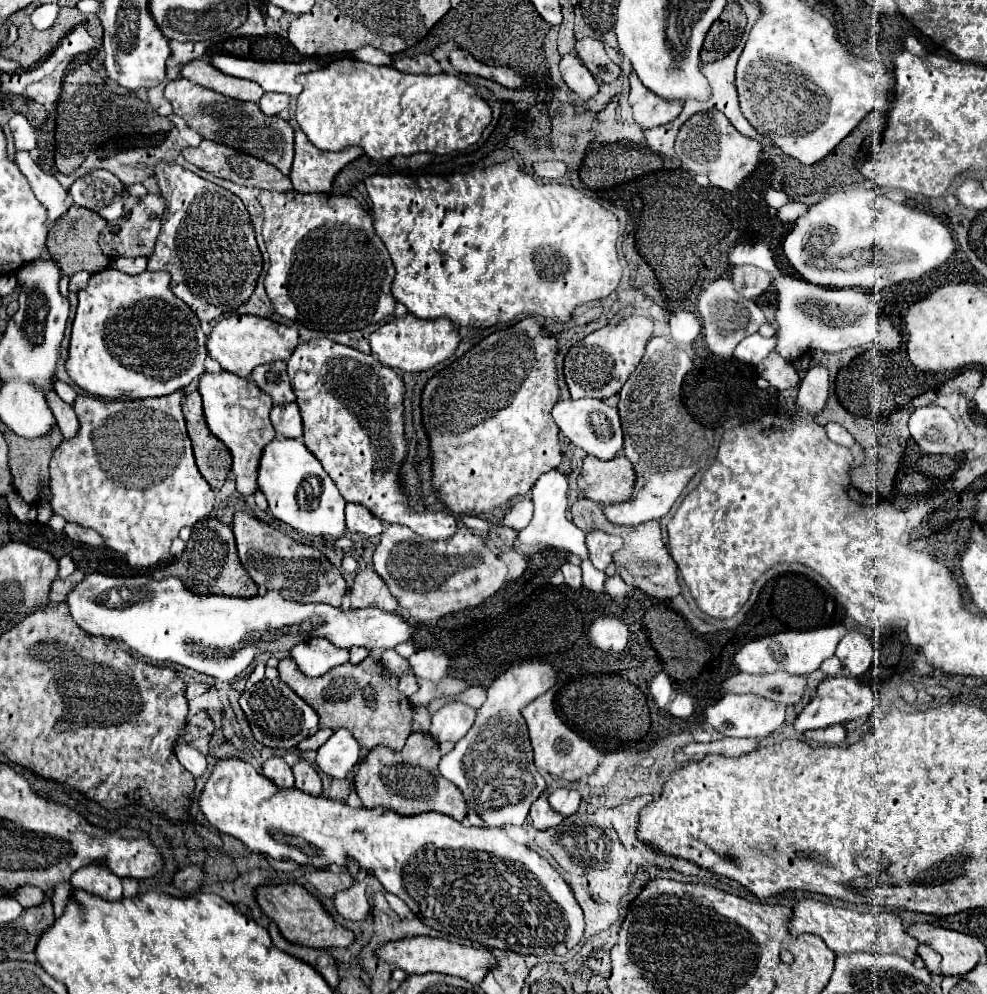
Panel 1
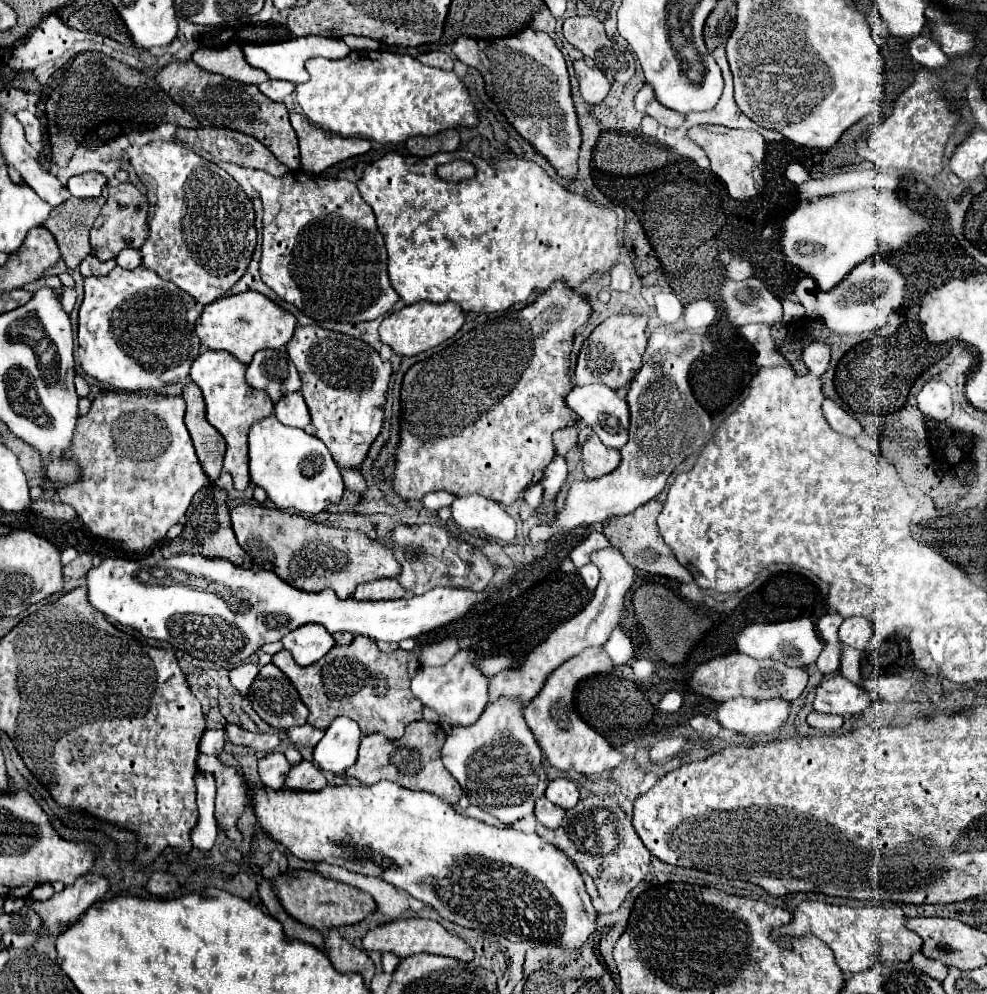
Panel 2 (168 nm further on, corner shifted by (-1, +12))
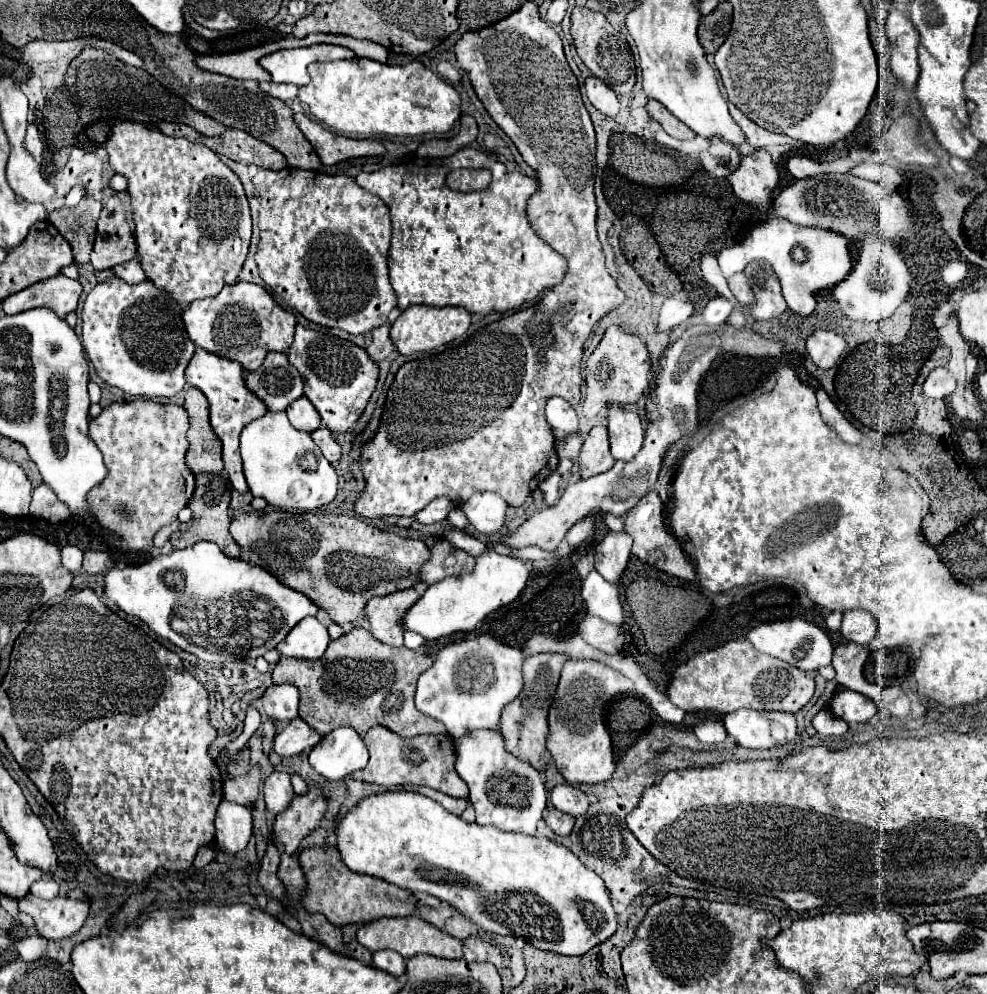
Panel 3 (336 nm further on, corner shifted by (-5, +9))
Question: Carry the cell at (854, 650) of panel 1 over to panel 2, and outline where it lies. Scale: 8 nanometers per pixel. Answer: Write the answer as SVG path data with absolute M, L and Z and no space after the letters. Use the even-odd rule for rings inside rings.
M849 616L839 626L839 642L851 648L865 650L871 634L873 634L873 624L869 618L863 616Z

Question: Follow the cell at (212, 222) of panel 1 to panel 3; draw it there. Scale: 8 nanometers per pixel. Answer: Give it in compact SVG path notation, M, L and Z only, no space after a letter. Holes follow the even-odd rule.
M127 121L127 123L119 123L113 127L111 131L111 137L107 139L105 143L105 149L109 153L109 165L115 173L119 175L125 175L127 181L129 181L129 193L131 193L131 203L133 203L133 209L135 209L135 239L137 239L137 253L139 253L139 261L141 261L141 267L147 275L149 281L153 281L159 289L165 289L179 305L189 305L197 299L205 299L205 297L215 297L219 295L219 291L225 287L225 285L231 285L231 283L237 283L237 275L247 259L247 253L249 253L249 243L251 243L251 213L249 213L249 203L247 203L247 197L245 197L245 191L243 191L243 185L239 181L239 177L211 151L207 149L205 145L199 145L199 143L191 143L187 139L177 139L177 137L167 137L159 131L153 131L153 129L147 129L139 123L133 123L133 121Z

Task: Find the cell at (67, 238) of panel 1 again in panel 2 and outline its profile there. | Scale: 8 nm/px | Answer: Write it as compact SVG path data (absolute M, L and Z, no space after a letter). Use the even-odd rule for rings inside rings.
M69 198L51 210L45 228L55 236L69 268L77 268L89 254L89 232L105 198Z

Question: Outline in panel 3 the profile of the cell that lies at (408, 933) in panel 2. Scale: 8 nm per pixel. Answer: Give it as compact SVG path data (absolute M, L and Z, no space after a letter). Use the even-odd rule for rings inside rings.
M409 915L409 917L385 917L377 919L357 931L357 941L367 947L369 951L381 951L381 949L391 949L401 953L405 959L417 955L417 953L427 953L435 957L445 957L445 959L463 959L463 943L457 937L451 937L449 933L439 931L435 925Z

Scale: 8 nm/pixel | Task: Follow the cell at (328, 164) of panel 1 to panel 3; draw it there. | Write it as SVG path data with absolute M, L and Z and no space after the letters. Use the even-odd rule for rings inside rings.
M305 113L295 115L297 127L303 131L305 139L313 145L323 165L337 165L347 159L383 155L385 147L377 139L351 139L323 129L319 123L309 119Z

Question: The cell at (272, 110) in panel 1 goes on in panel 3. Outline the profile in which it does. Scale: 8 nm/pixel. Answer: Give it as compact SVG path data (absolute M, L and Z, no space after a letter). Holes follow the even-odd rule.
M261 83L259 85L267 95L275 97L275 99L281 99L285 103L293 101L297 97L297 87L295 85L283 85L283 83Z

